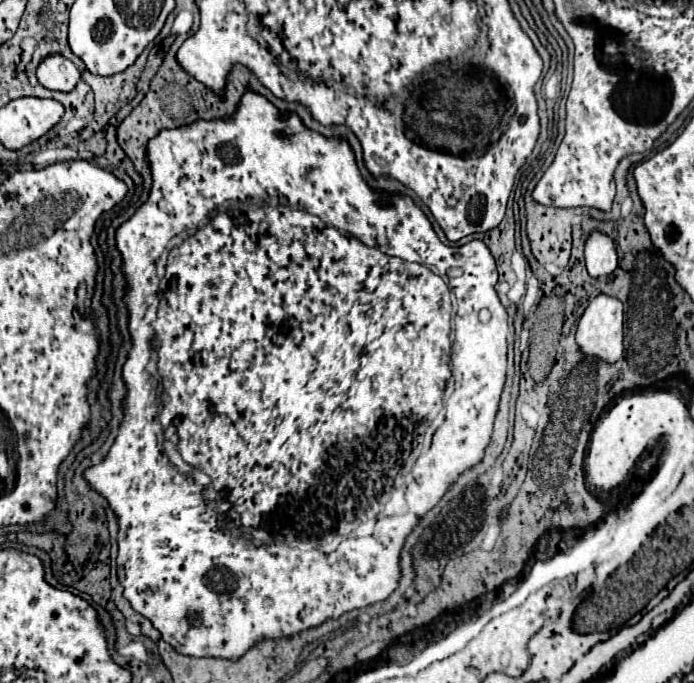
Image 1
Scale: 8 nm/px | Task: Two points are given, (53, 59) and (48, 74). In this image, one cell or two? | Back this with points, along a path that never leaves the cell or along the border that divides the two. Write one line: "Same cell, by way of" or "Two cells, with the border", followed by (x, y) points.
Same cell, by way of (53, 68)

